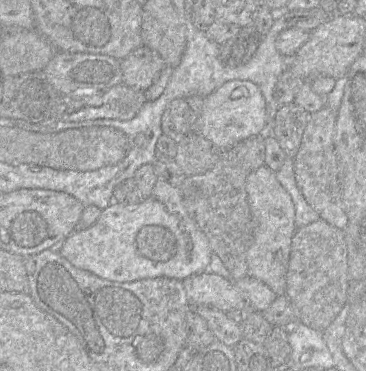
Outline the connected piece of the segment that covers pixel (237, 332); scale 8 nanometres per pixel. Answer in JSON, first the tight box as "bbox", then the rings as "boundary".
{"bbox":[195,307,243,348],"boundary":[[[195,307],[196,312],[205,319],[217,341],[233,348],[243,339],[240,323],[229,319],[225,312],[211,307]]]}

